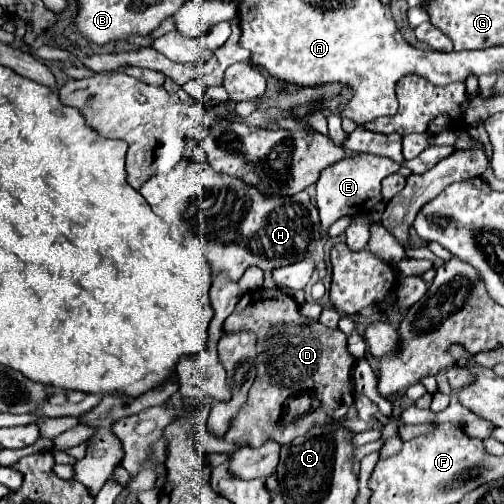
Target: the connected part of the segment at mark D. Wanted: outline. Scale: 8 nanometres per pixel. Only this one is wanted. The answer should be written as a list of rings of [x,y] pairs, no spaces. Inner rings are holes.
[[[274,289],[280,297],[266,299],[264,291],[244,295],[234,313],[226,319],[226,329],[248,329],[260,337],[260,361],[258,375],[250,387],[248,399],[242,409],[234,415],[230,429],[224,437],[228,441],[248,441],[252,447],[260,447],[266,441],[286,445],[296,437],[308,433],[312,425],[320,425],[330,419],[340,419],[348,413],[354,403],[352,391],[352,367],[354,355],[346,349],[346,335],[340,329],[326,329],[318,321],[308,321],[300,315],[296,301],[290,295]],[[314,391],[320,399],[318,409],[306,417],[298,417],[292,423],[282,421],[284,401],[292,395]],[[340,409],[340,413],[336,413]]]

